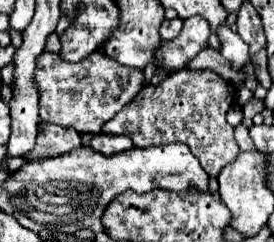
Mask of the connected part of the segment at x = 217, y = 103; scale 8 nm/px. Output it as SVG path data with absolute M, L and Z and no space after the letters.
M177 70L165 76L159 86L143 86L141 94L137 94L137 98L117 114L117 118L103 126L103 132L129 134L135 146L183 142L191 148L207 174L217 178L221 168L233 162L239 154L233 128L225 122L225 114L231 108L235 94L237 88L213 70Z

